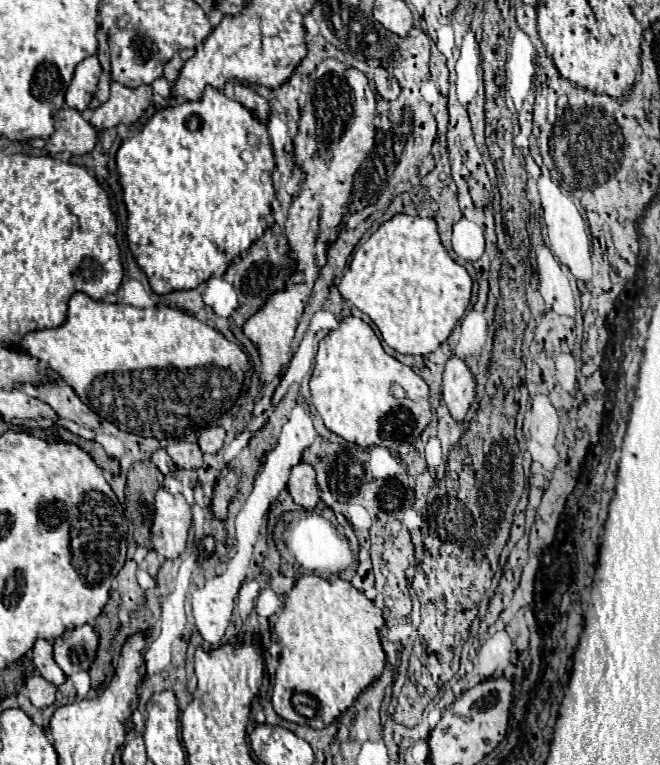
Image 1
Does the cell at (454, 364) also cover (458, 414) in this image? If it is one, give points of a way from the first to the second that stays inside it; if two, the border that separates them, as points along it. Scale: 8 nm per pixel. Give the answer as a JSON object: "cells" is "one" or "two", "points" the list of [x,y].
{"cells":"one","points":[[449,378]]}

